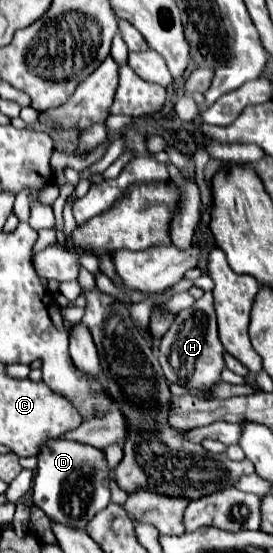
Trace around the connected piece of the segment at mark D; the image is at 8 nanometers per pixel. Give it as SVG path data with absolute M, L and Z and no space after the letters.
M47 439L41 445L37 459L39 465L33 477L33 503L41 507L49 519L75 529L83 529L95 517L95 513L109 505L111 469L103 449L71 439Z

